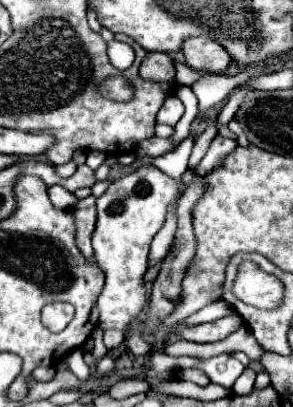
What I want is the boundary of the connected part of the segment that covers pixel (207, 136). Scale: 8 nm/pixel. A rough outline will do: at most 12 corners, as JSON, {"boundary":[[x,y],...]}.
{"boundary":[[215,125],[197,137],[193,153],[189,157],[189,167],[203,159],[209,143],[217,135]]}

